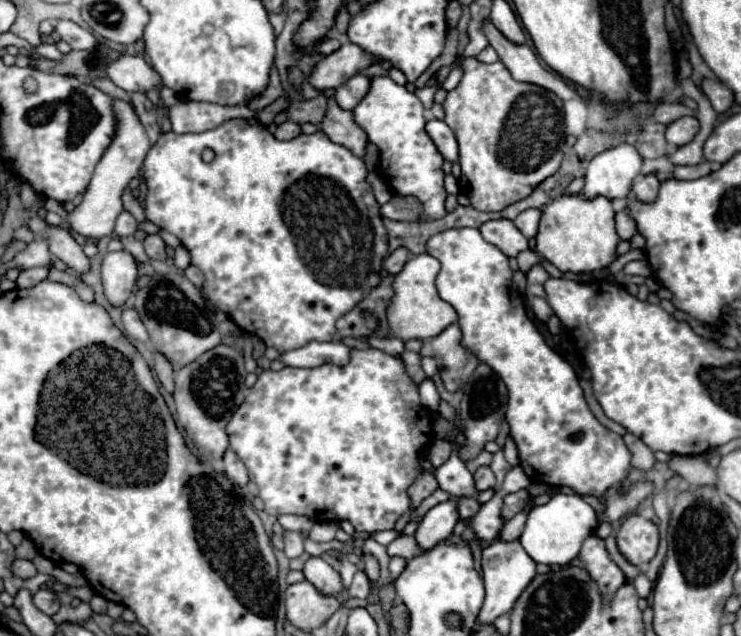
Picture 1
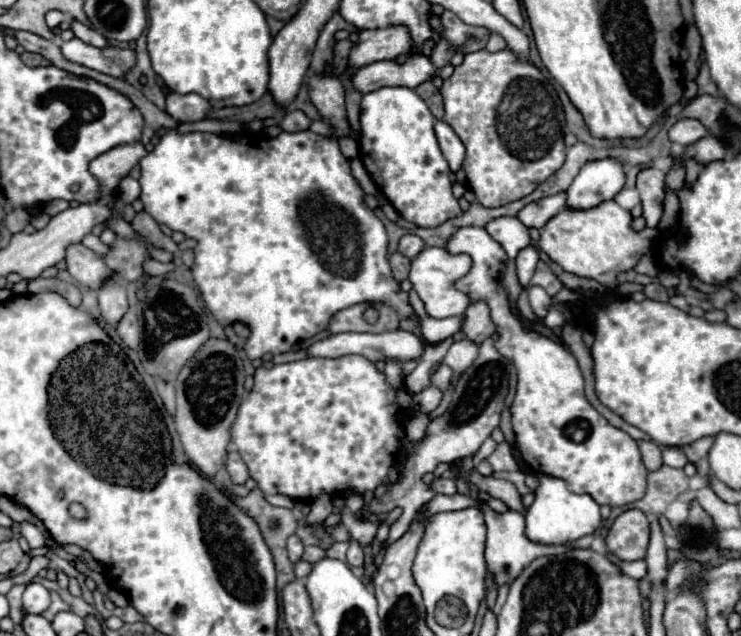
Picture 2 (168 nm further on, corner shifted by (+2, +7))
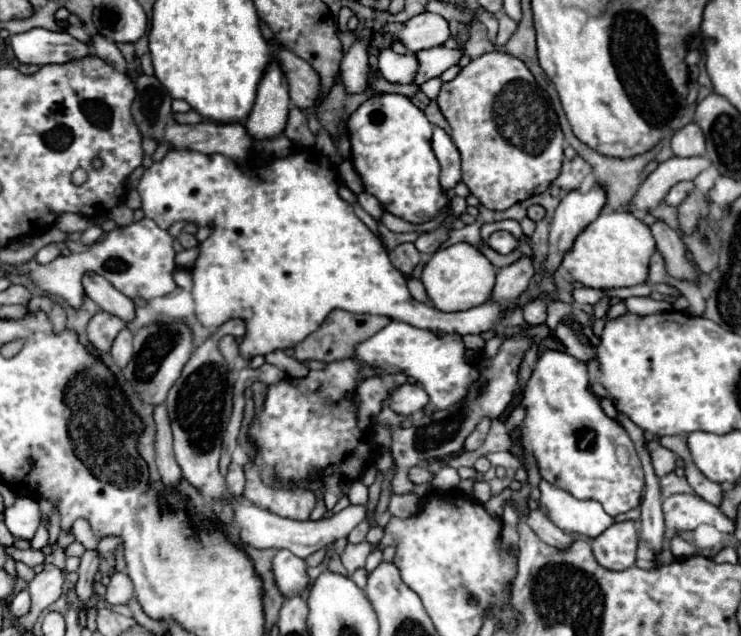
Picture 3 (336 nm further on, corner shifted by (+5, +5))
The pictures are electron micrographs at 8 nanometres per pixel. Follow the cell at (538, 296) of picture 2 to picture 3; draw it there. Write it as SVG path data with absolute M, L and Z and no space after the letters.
M533 300L529 302L527 306L523 306L523 316L525 316L525 322L531 324L531 326L539 326L545 322L545 316L547 316L547 304L543 300Z

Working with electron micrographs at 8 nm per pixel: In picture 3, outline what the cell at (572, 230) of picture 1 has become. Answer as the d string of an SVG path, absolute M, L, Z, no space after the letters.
M615 210L611 214L599 214L599 218L577 236L573 248L563 258L563 268L571 272L573 280L587 288L627 288L647 280L653 252L655 240L649 226L631 212Z

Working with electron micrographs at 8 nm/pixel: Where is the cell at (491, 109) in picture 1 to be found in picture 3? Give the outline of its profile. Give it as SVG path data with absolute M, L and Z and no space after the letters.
M495 50L471 60L471 64L465 66L455 80L441 86L437 102L453 128L451 140L461 154L463 182L485 208L507 210L513 204L547 190L547 186L559 176L565 140L557 114L549 106L549 100L535 82L533 74L527 66L523 66L523 62L519 62L519 58L511 58L511 54Z

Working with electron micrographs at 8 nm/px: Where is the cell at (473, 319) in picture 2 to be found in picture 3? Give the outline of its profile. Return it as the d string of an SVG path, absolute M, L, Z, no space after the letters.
M521 256L517 262L501 268L497 272L497 284L493 288L491 300L497 300L503 308L509 308L521 292L525 292L531 284L531 278L535 274L533 258Z

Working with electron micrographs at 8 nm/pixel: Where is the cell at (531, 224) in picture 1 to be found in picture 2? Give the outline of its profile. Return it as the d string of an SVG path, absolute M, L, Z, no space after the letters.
M558 192L554 196L526 204L518 212L518 220L526 228L542 228L546 224L546 220L550 220L550 216L558 214L564 206L566 206L566 192Z

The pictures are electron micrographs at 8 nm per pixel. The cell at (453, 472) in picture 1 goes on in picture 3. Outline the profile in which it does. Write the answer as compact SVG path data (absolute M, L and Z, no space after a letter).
M529 510L529 516L527 516L527 524L533 528L533 532L549 546L557 548L557 550L567 550L571 544L573 544L573 538L559 530L541 510Z

